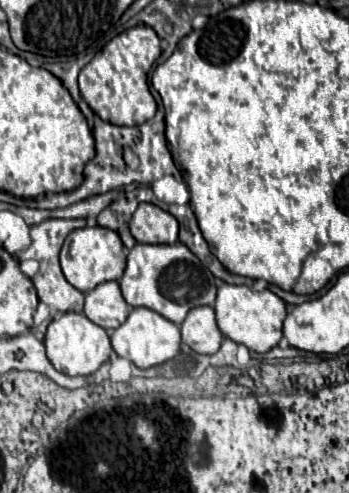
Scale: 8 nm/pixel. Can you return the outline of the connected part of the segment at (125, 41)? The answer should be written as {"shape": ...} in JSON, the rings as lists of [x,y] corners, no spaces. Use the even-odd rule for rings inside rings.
{"shape":[[[134,26],[114,36],[80,72],[78,84],[88,106],[106,122],[118,126],[138,126],[156,112],[156,100],[150,94],[148,74],[160,56],[160,38],[150,26]]]}

